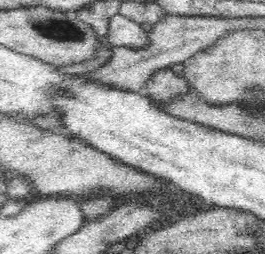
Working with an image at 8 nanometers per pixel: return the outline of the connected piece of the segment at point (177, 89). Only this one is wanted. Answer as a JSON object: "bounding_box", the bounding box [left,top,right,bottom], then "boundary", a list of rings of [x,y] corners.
{"bounding_box":[143,68,191,105],"boundary":[[[164,68],[152,76],[143,90],[152,101],[160,105],[168,105],[179,97],[191,94],[189,84],[182,74],[175,74],[171,69]]]}

